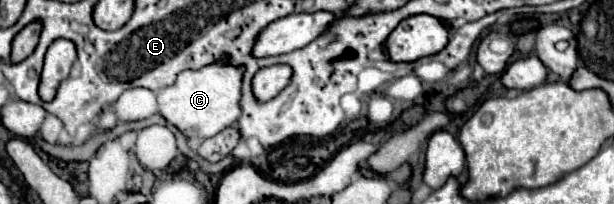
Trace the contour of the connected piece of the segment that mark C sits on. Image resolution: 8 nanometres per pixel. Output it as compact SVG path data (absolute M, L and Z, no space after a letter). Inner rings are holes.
M230 58L226 62L212 62L200 70L184 70L178 74L176 82L164 90L158 92L158 110L170 122L176 126L186 138L212 138L218 132L222 132L228 126L234 126L242 114L240 108L240 96L242 96L242 76L244 76L246 66L242 64L232 64Z

